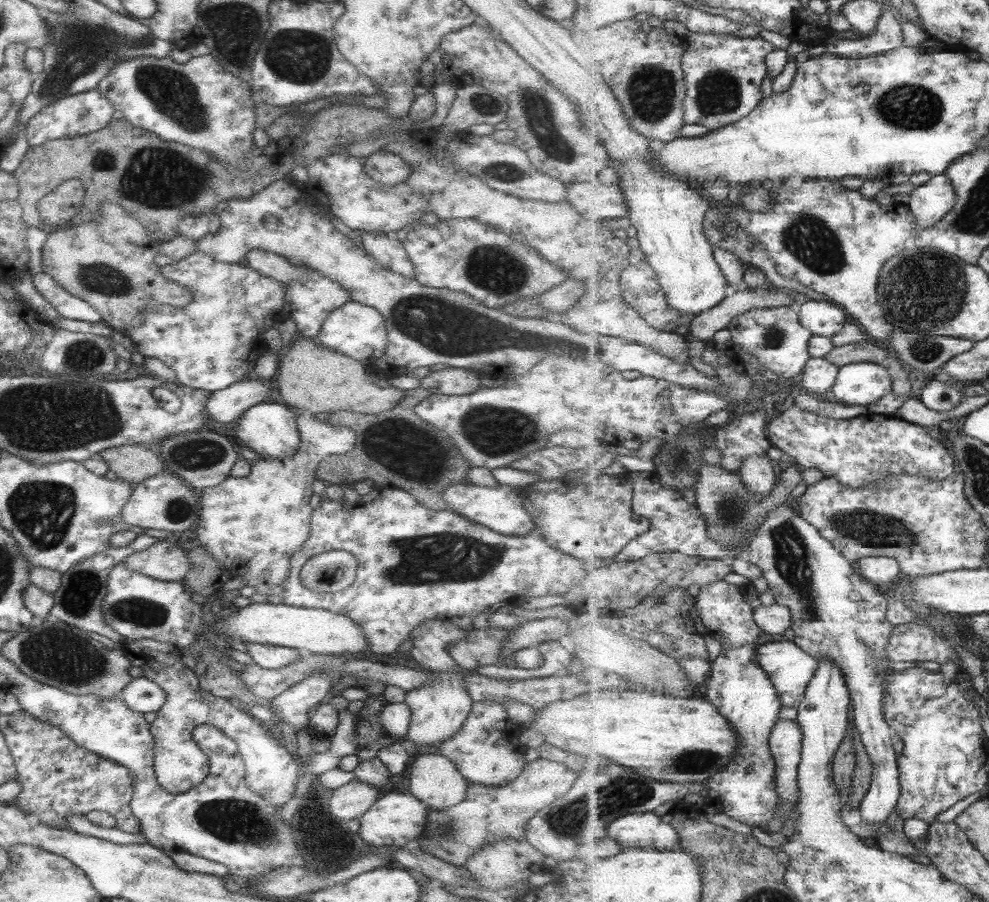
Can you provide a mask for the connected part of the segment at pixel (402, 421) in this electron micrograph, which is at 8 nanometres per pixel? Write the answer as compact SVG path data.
M420 386L411 390L405 390L403 398L389 410L368 415L351 411L333 411L330 413L327 422L336 427L347 427L356 436L354 449L340 455L329 455L322 458L314 470L314 478L321 480L325 485L341 485L342 483L354 484L357 481L373 480L373 488L388 489L394 488L407 492L420 506L427 509L447 510L453 512L443 501L443 489L448 484L470 484L466 478L466 471L471 467L468 462L457 452L450 438L443 432L433 428L430 424L417 418L414 413L414 406L426 396L428 390Z

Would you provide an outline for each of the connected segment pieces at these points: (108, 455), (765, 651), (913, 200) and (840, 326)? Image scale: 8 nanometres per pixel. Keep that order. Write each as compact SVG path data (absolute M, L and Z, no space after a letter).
M124 444L115 448L101 449L98 452L105 464L116 478L131 484L141 482L161 470L161 460L157 452L145 449L144 445Z
M793 640L764 643L757 651L758 663L773 681L784 706L799 706L805 698L809 683L820 668L820 661L797 645Z
M945 173L933 175L927 184L914 187L907 205L916 216L916 236L919 231L941 222L956 204L956 188Z
M808 300L798 306L801 324L804 324L815 336L833 337L844 330L851 320L844 308L834 302L815 302Z

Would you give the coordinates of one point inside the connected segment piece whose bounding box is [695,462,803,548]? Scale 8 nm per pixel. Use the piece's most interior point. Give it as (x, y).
(726, 502)

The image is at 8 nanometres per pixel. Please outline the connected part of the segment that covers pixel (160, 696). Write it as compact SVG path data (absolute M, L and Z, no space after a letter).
M143 676L132 678L125 688L116 694L116 697L129 710L143 715L147 712L156 713L162 708L166 694L158 684Z

